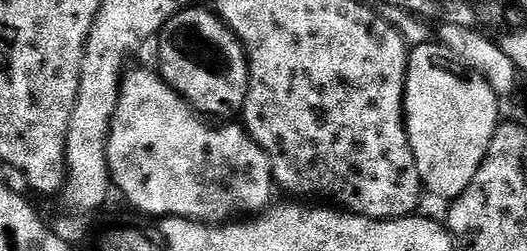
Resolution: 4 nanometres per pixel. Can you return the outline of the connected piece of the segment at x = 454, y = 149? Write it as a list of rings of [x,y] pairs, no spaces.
[[[430,41],[412,48],[409,52],[409,68],[405,74],[405,127],[409,130],[409,144],[413,150],[415,157],[415,165],[417,172],[421,178],[424,190],[429,191],[433,195],[438,195],[444,201],[452,201],[460,197],[465,192],[465,184],[467,182],[467,171],[465,175],[465,131],[481,131],[489,123],[489,107],[493,107],[499,103],[499,96],[491,89],[491,85],[487,85],[484,75],[480,75],[477,71],[472,71],[463,60],[455,57],[455,53],[451,53],[451,49],[447,49],[440,41]]]

